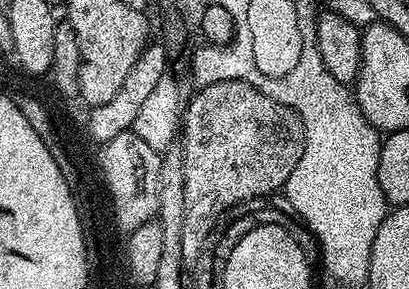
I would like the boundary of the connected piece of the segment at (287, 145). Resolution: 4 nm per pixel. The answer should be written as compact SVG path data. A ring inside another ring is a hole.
M238 79L218 80L209 86L201 86L195 91L197 94L187 99L184 117L182 119L182 149L184 152L184 167L186 168L186 224L182 224L182 256L185 260L196 258L200 249L204 246L204 237L216 226L216 217L233 209L237 202L250 200L251 197L264 197L275 195L283 191L286 180L290 180L290 172L298 168L298 160L304 158L304 122L300 119L300 113L292 107L266 96L258 88L254 88L249 82L241 82Z

